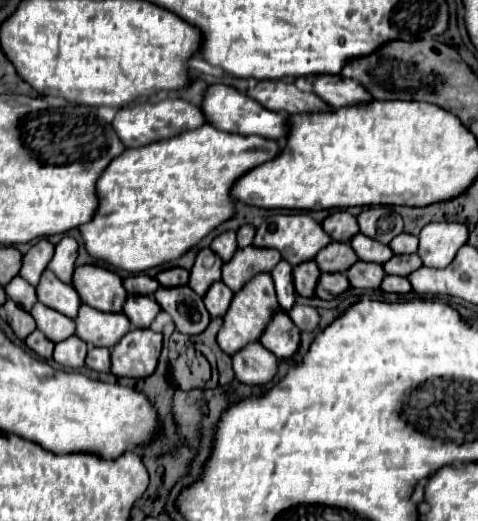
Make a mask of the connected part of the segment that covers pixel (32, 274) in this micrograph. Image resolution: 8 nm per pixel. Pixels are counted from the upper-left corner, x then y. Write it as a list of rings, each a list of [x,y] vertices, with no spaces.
[[[40,238],[26,254],[24,254],[24,266],[20,268],[20,276],[30,282],[32,286],[38,284],[40,274],[46,270],[46,264],[52,258],[52,244],[46,238]]]

